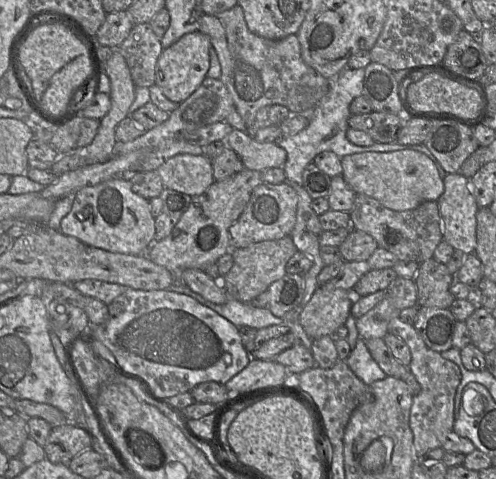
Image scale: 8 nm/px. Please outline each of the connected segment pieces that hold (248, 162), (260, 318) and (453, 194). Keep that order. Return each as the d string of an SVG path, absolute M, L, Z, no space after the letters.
M233 129L226 144L240 157L246 169L263 172L270 168L283 168L286 151L275 142L259 142L244 131Z
M171 285L168 289L195 298L202 305L211 308L238 328L252 327L258 330L283 324L283 318L274 316L267 307L257 308L250 303L243 303L232 298L228 298L224 304L214 304L193 292L187 285Z
M461 173L444 177L444 192L438 199L443 240L465 254L475 253L479 205L471 189L471 179Z

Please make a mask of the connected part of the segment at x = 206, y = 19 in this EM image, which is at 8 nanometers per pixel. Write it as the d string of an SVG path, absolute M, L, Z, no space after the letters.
M239 4L216 15L209 15L198 10L199 31L206 34L215 49L220 65L220 80L227 87L236 110L248 129L255 131L257 111L264 106L279 104L287 107L291 113L301 112L299 89L330 89L330 80L309 66L302 58L297 34L290 34L282 39L271 40L252 33L245 21L244 11Z

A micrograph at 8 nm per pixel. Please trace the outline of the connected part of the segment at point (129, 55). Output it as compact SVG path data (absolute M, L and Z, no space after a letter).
M151 23L135 24L119 47L137 87L155 84L156 65L164 48Z

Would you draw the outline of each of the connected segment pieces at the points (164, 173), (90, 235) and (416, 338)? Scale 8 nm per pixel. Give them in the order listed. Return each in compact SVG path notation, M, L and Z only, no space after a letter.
M179 154L157 169L164 188L190 197L204 194L215 182L212 159L205 155Z
M116 179L76 191L72 208L61 221L60 231L64 235L75 237L84 244L95 248L113 253L146 257L146 252L154 243L156 228L149 201L132 191L130 181Z
M394 316L388 324L388 333L401 338L409 347L411 362L408 369L420 384L420 392L413 396L409 426L413 433L413 446L419 460L431 449L442 447L446 435L453 430L455 396L461 381L461 370L441 353L431 350L417 333L413 324L405 323Z

